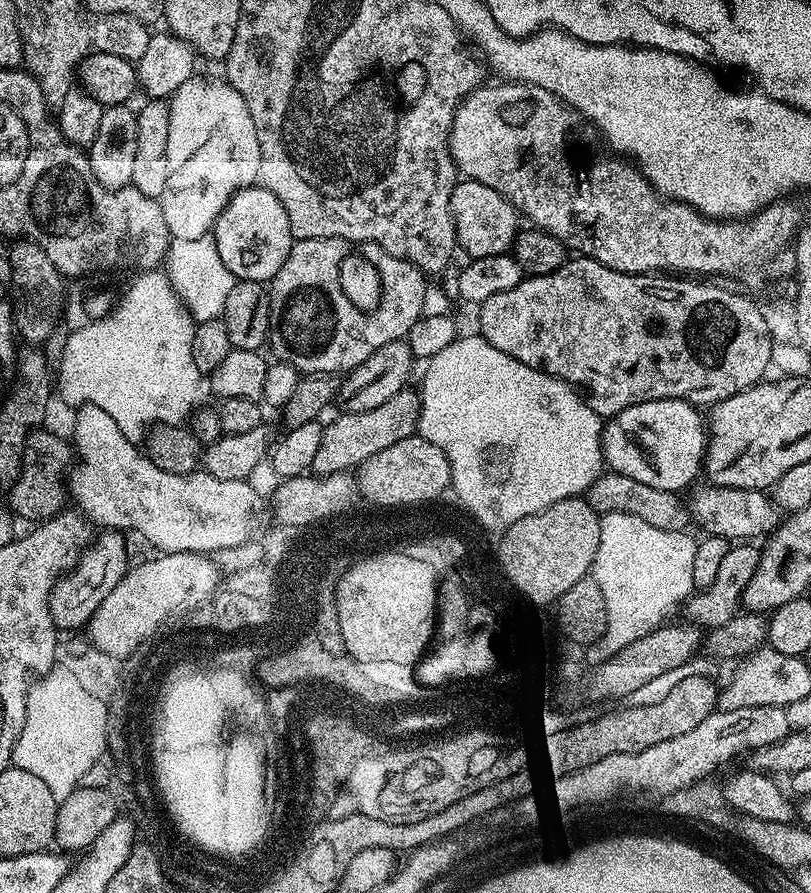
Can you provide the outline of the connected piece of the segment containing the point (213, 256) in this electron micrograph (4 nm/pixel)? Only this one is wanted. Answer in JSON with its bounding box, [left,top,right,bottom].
[167,235,237,321]

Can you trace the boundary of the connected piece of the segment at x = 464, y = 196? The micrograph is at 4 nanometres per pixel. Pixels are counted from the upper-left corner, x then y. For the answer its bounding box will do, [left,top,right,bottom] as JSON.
[452,179,521,258]

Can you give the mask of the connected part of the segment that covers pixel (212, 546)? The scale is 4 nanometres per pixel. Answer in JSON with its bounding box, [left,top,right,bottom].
[66,404,260,554]

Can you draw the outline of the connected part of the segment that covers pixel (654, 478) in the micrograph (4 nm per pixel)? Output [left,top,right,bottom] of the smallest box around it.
[602,400,706,493]

